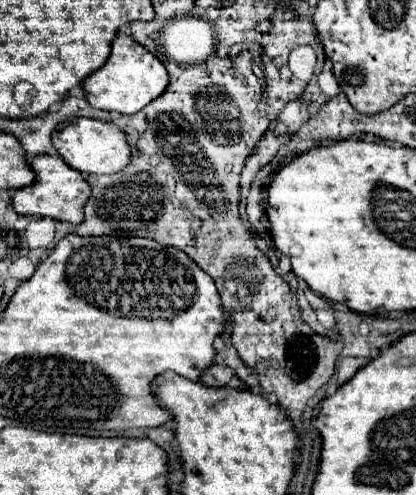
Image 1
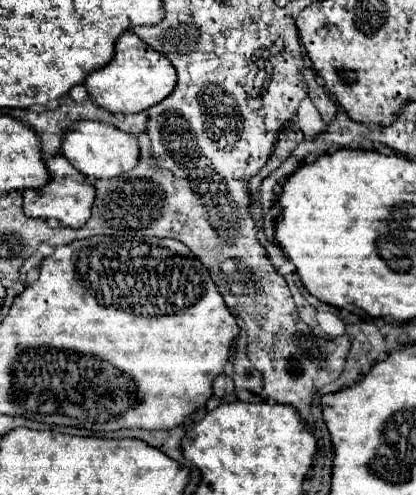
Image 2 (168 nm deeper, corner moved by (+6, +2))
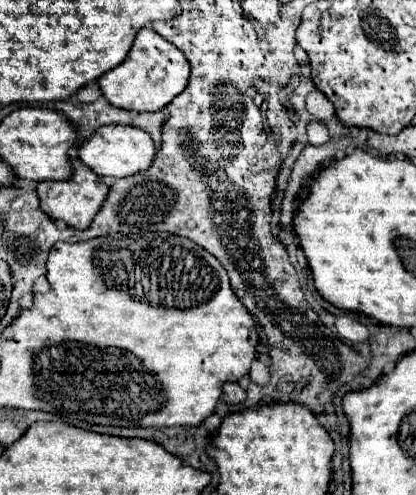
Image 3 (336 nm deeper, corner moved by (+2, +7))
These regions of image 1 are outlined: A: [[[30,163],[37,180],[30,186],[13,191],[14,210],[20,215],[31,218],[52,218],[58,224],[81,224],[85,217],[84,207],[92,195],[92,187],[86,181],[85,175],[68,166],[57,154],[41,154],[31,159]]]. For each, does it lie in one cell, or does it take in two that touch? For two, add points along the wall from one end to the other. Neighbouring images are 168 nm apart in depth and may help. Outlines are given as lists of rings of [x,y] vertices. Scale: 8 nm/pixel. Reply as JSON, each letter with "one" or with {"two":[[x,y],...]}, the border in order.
{"A":"one"}

